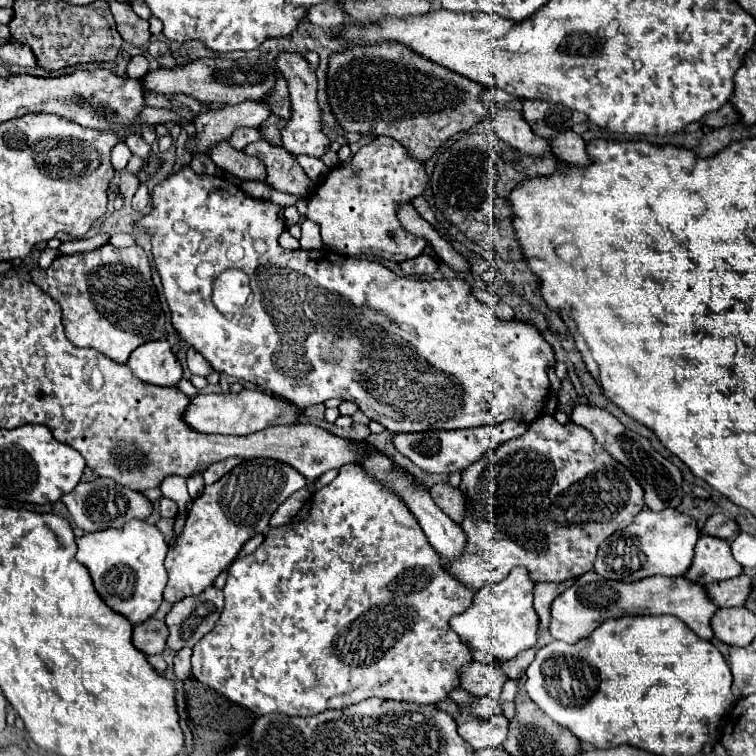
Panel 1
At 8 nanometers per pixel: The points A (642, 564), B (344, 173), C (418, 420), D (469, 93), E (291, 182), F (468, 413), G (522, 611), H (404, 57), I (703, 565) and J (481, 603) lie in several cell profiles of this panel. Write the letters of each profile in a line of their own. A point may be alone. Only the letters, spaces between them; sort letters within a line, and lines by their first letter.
A
B
C F
D H
E
G J
I

